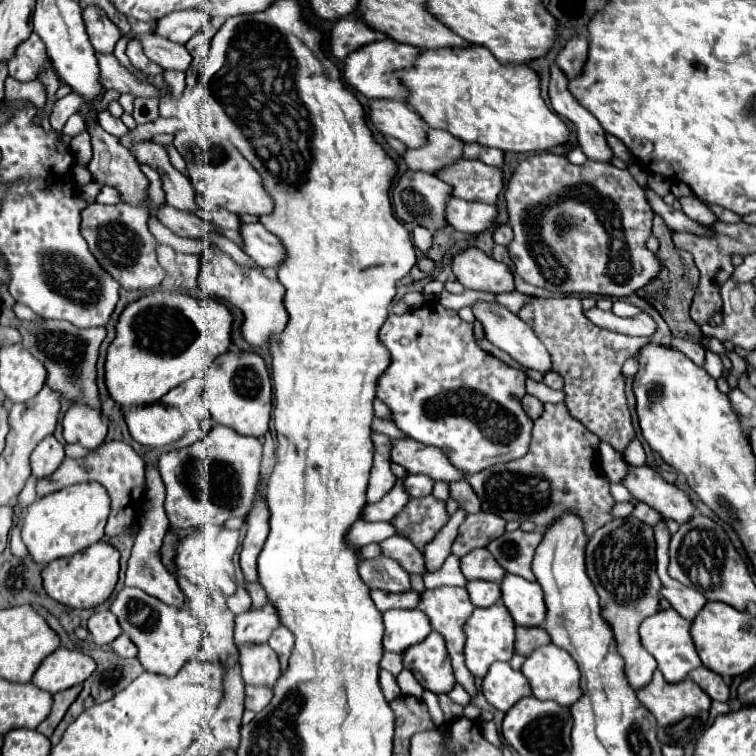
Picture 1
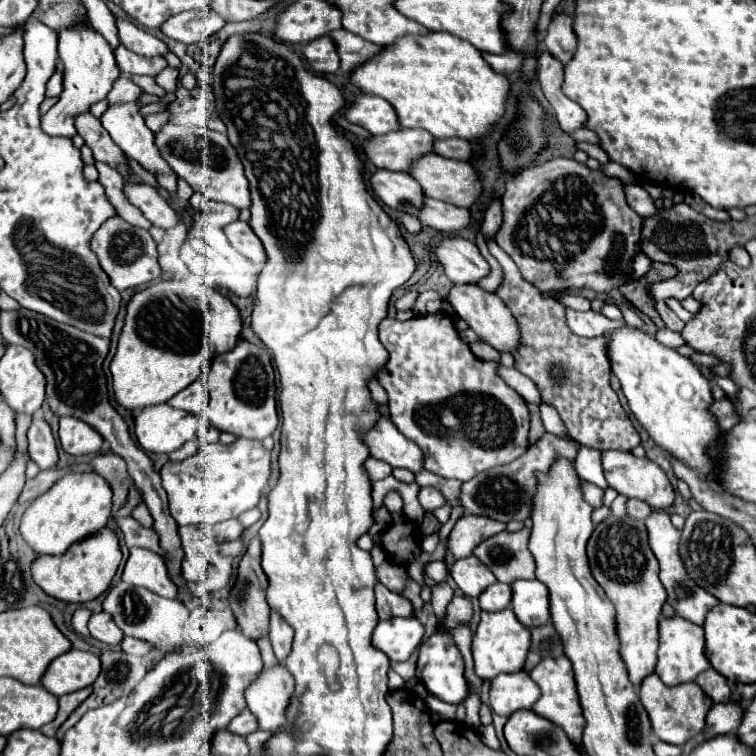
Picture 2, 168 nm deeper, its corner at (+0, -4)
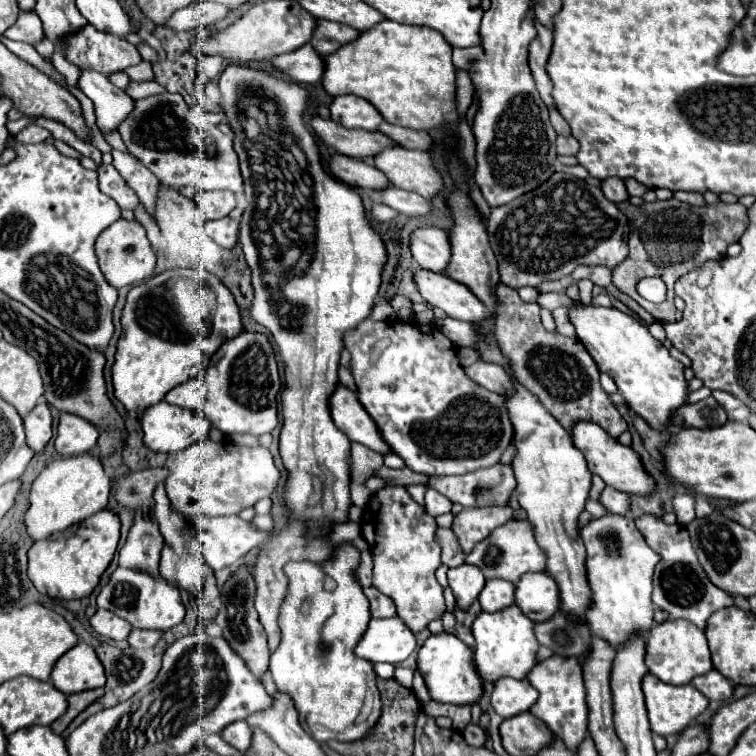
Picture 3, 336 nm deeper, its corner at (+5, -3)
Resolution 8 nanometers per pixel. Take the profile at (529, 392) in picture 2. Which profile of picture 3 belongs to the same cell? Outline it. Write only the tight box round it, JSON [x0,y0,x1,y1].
[465,362,511,392]

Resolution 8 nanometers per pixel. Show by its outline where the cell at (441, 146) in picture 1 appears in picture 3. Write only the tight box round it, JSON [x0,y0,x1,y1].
[309,116,393,158]

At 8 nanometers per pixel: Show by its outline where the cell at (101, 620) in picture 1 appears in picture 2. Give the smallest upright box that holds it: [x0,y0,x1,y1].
[88,611,124,645]

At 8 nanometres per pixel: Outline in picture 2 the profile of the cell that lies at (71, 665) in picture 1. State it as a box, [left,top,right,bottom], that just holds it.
[42,649,100,697]

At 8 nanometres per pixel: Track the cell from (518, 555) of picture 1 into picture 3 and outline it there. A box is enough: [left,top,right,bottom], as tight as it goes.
[465,520,545,582]

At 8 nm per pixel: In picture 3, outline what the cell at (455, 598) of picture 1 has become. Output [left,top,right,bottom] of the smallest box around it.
[463,724,487,748]

